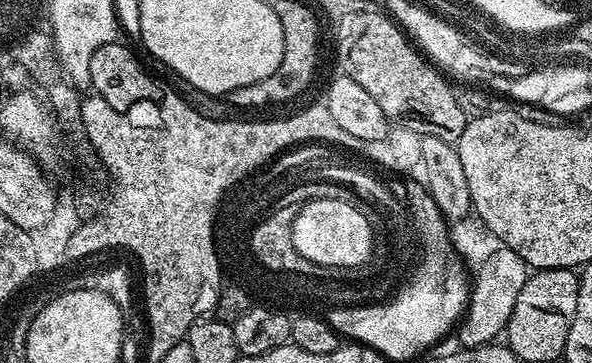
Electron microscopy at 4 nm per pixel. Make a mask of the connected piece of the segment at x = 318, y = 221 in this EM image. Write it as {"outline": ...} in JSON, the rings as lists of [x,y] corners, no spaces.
{"outline":[[[317,199],[300,206],[299,213],[292,221],[291,237],[293,247],[305,260],[328,267],[340,265],[343,269],[355,271],[370,261],[376,248],[371,231],[372,223],[356,207],[349,207],[340,200]]]}

